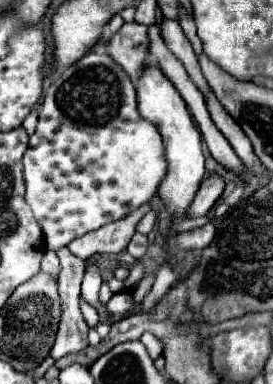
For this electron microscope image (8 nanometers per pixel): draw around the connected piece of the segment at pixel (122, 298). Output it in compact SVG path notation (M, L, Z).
M119 291L119 293L115 293L115 295L105 303L105 307L107 307L107 311L109 311L111 315L123 315L123 313L131 311L131 307L133 307L133 295L131 295L129 291Z

